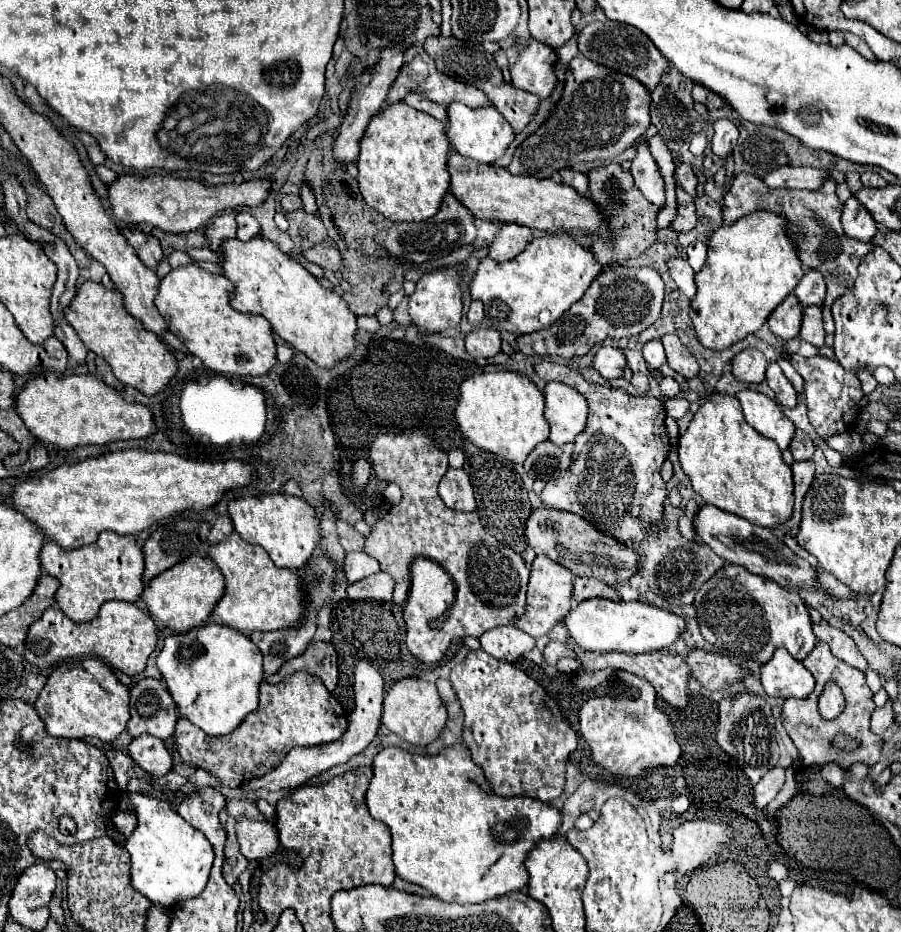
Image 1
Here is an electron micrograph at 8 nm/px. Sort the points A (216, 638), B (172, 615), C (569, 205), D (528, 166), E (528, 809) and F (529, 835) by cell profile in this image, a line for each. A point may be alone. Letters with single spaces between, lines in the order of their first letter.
A
B
C
D
E F

